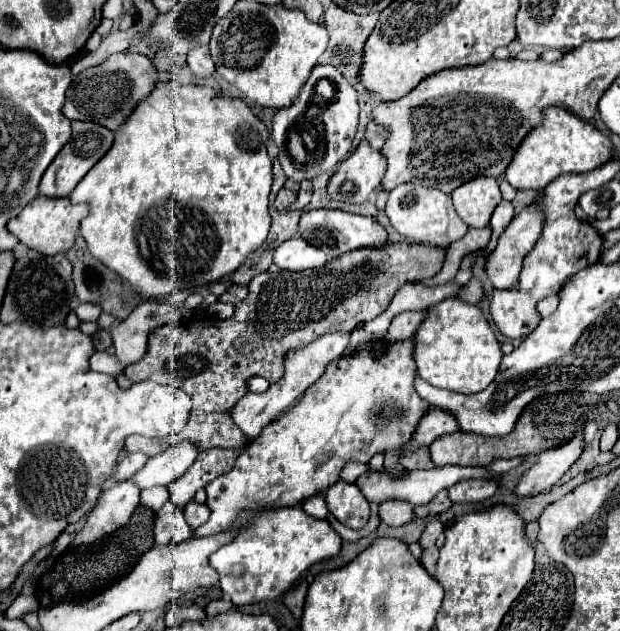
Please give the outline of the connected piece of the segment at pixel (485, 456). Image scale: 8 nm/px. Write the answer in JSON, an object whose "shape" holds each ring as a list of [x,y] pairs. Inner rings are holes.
{"shape":[[[558,393],[558,395],[544,395],[534,399],[524,413],[520,415],[514,431],[506,437],[482,437],[482,435],[464,435],[456,431],[454,435],[444,435],[430,445],[430,457],[434,465],[460,465],[460,467],[486,467],[494,459],[512,459],[522,455],[538,455],[548,449],[560,447],[572,441],[588,421],[588,405],[584,403],[582,395],[578,393]],[[452,437],[466,437],[466,439],[452,439]]]}

